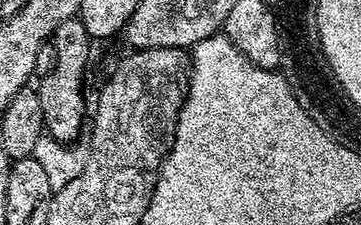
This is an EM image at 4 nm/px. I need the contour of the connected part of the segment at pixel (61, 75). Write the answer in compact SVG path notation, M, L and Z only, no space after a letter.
M75 17L64 21L54 31L52 36L54 48L58 51L56 65L41 76L36 90L40 97L40 109L44 113L42 122L45 134L61 143L73 144L74 139L82 131L82 122L87 122L88 107L86 99L82 96L82 82L86 79L86 66L90 63L90 46L92 40L88 29L84 29L81 18Z

